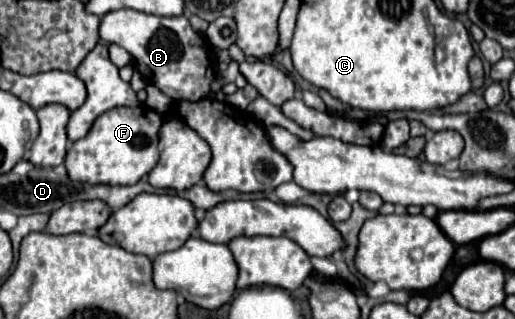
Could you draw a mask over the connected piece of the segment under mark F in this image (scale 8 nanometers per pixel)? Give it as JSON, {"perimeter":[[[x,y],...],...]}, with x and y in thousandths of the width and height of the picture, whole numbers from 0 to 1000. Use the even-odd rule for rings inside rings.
{"perimeter":[[[287,332],[217,339],[186,370],[171,426],[140,451],[128,483],[128,533],[144,571],[167,577],[264,577],[307,508],[307,414],[315,364]]]}

